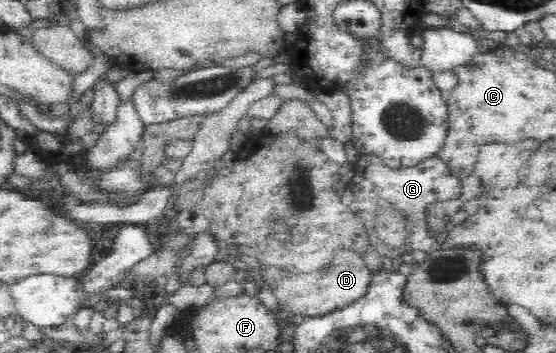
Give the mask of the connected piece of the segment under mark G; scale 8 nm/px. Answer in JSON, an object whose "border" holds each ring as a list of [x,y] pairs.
{"border":[[[361,154],[359,160],[354,164],[354,175],[346,183],[346,187],[351,189],[353,200],[348,208],[355,214],[367,229],[375,223],[374,209],[375,201],[379,198],[387,199],[395,204],[397,208],[405,210],[408,217],[416,223],[412,228],[411,244],[401,249],[401,253],[411,254],[414,251],[426,252],[426,254],[439,250],[448,237],[448,228],[443,231],[432,233],[430,223],[427,222],[427,207],[449,201],[449,199],[459,199],[461,195],[461,180],[451,173],[451,168],[439,157],[431,157],[415,167],[401,167],[401,169],[389,169],[376,155]]]}

